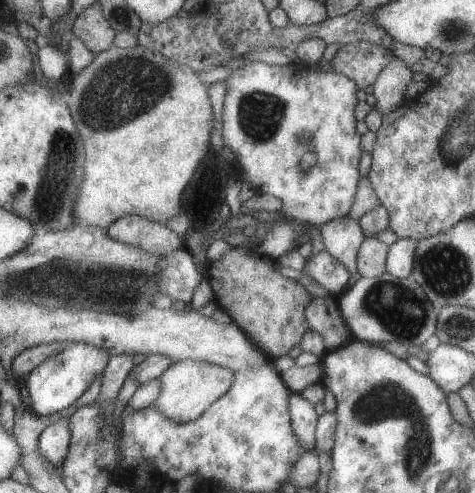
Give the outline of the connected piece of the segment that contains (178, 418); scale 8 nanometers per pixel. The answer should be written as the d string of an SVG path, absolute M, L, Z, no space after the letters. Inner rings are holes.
M188 359L174 361L173 365L170 368L166 368L159 378L162 390L160 390L160 396L153 402L154 408L160 410L168 420L178 422L178 425L190 422L190 420L196 420L200 414L208 410L208 407L213 402L224 396L234 384L234 372L232 370L222 368L222 366L216 364L210 364L210 362Z

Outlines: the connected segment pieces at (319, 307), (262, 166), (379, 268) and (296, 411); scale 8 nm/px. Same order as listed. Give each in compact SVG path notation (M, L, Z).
M311 296L305 308L309 328L324 336L324 344L329 351L347 345L352 339L342 318L336 298L331 296Z
M251 61L244 63L241 67L236 68L226 81L226 97L223 103L223 128L222 136L226 146L232 150L232 154L236 155L236 162L239 163L243 172L243 180L247 181L252 188L258 193L272 194L282 201L282 214L288 218L287 222L274 221L268 224L270 227L266 233L262 243L259 244L259 252L273 259L278 259L282 254L297 250L301 244L298 236L308 234L304 228L306 226L316 226L320 228L322 224L326 224L331 220L336 220L350 214L354 200L356 200L356 192L358 192L358 182L360 182L359 164L361 161L361 134L356 128L357 120L354 117L354 108L358 104L359 99L356 97L358 92L357 84L348 78L345 74L332 72L312 72L309 68L301 67L298 62L292 62L289 65L268 65L263 61Z
M365 238L358 250L357 272L362 277L377 277L386 273L388 250L388 244L376 238Z
M291 393L289 396L289 412L291 424L300 444L307 450L313 450L316 441L316 429L319 414L316 406L306 400L300 393Z

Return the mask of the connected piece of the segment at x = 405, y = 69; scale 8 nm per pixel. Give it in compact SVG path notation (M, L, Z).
M398 57L392 58L382 74L378 74L372 90L377 100L375 108L381 116L398 110L408 85L414 81L413 75L410 65Z

